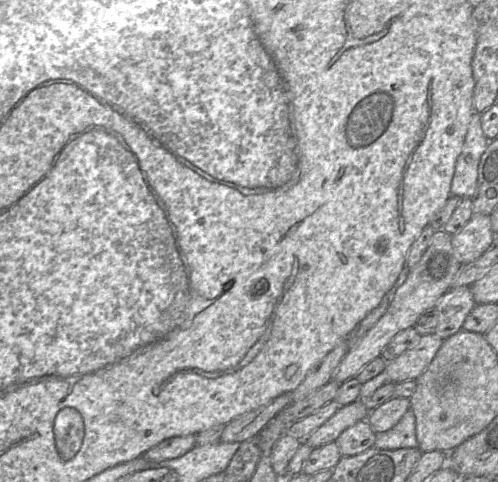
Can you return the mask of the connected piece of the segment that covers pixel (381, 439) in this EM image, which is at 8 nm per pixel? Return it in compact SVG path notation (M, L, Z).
M411 407L393 428L376 434L374 447L383 450L418 448L415 415Z

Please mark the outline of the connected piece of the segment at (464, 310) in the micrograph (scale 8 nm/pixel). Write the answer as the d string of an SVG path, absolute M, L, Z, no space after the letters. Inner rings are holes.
M470 287L449 289L433 308L438 319L434 333L443 340L456 334L462 329L466 317L475 306Z

